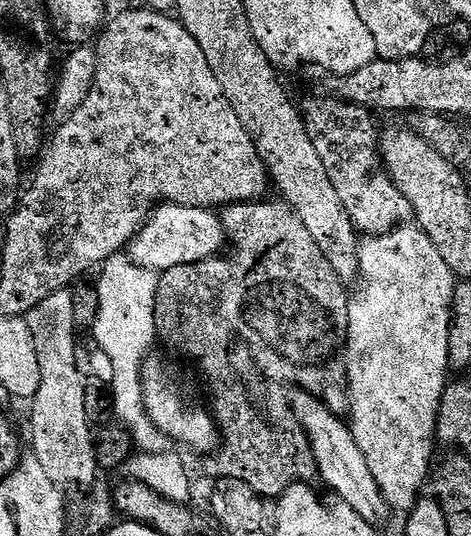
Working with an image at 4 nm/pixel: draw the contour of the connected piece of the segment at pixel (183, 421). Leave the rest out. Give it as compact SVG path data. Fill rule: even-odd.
M157 355L149 356L142 371L142 389L145 397L145 410L157 428L173 442L181 441L188 449L208 455L217 448L218 426L211 412L184 413L184 385L180 382L180 373L168 361Z

